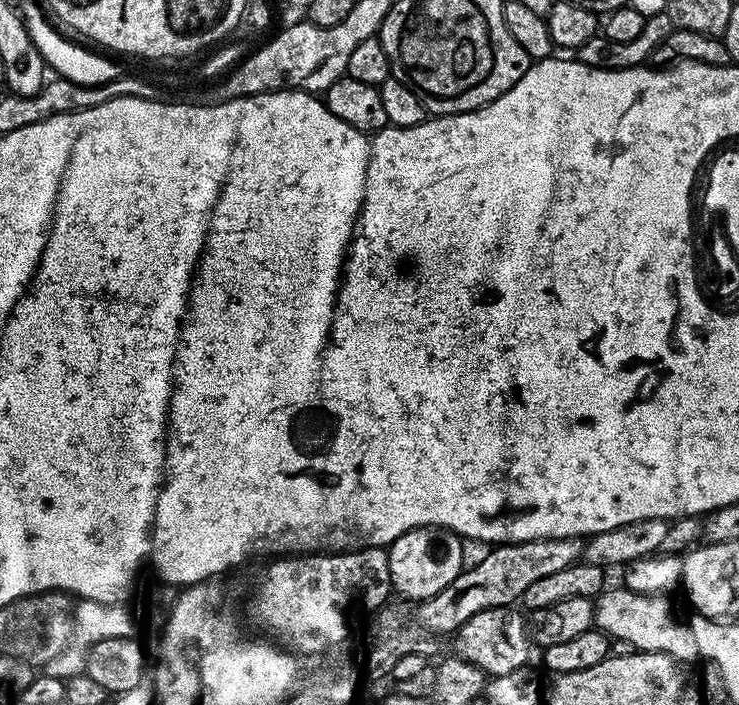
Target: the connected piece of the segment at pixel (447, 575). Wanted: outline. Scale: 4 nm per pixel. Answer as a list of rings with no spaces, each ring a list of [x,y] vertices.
[[[415,528],[387,545],[386,551],[395,595],[413,602],[434,598],[434,594],[446,590],[446,586],[464,571],[462,539],[448,528]]]

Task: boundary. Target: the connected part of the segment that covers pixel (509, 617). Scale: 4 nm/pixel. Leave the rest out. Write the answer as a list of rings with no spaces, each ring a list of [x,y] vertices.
[[[512,606],[482,610],[482,614],[474,614],[474,618],[467,620],[455,633],[455,651],[466,662],[481,668],[485,677],[510,674],[510,670],[518,670],[529,663],[528,655],[534,651],[534,645],[528,639],[527,619],[516,610]]]

